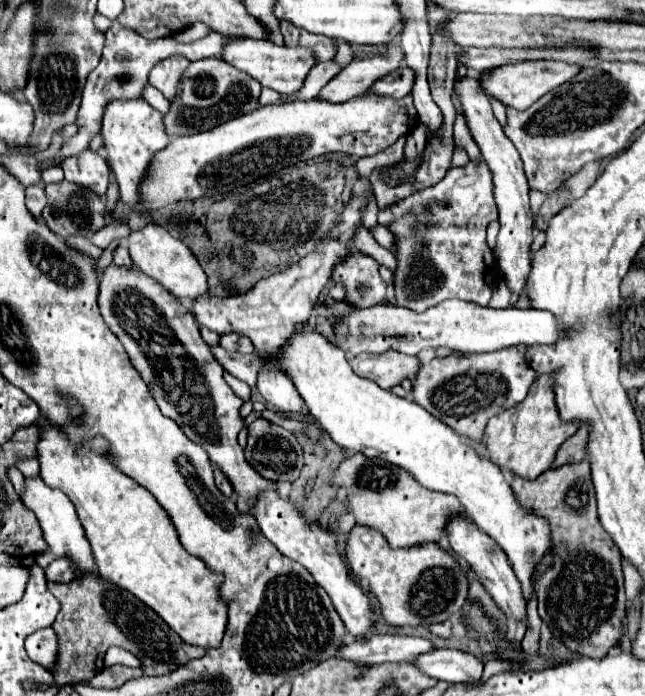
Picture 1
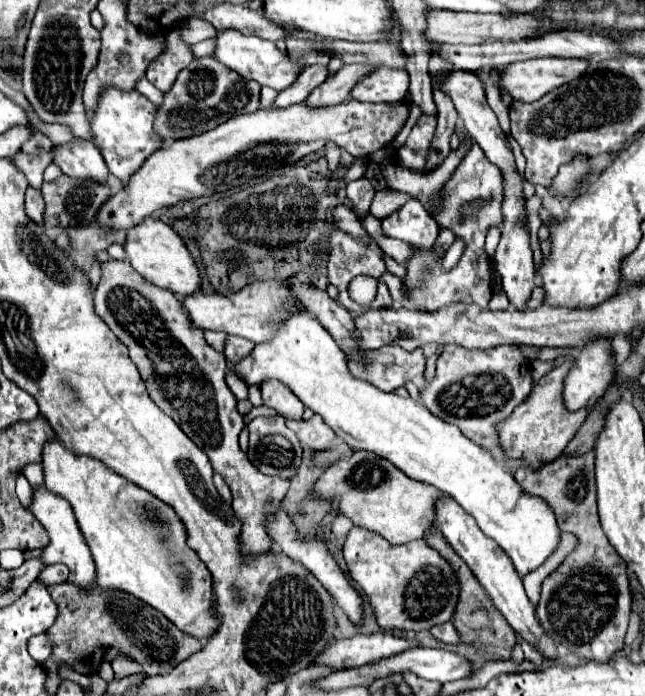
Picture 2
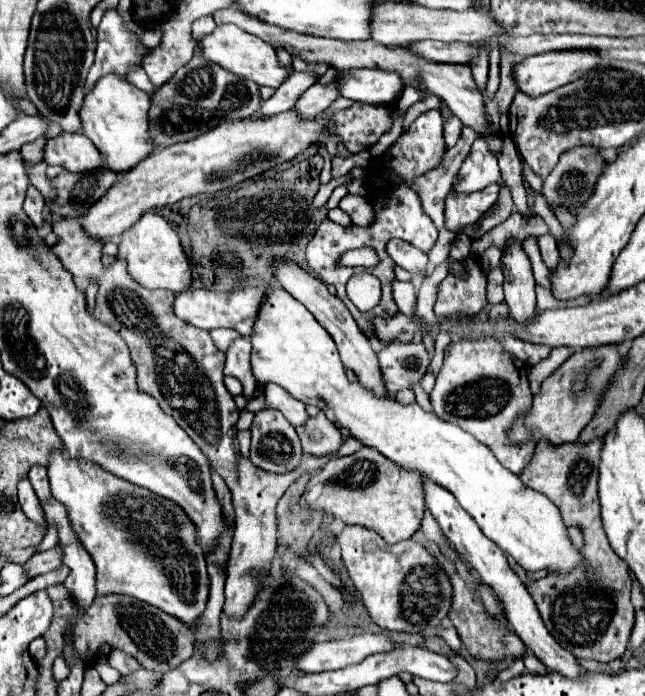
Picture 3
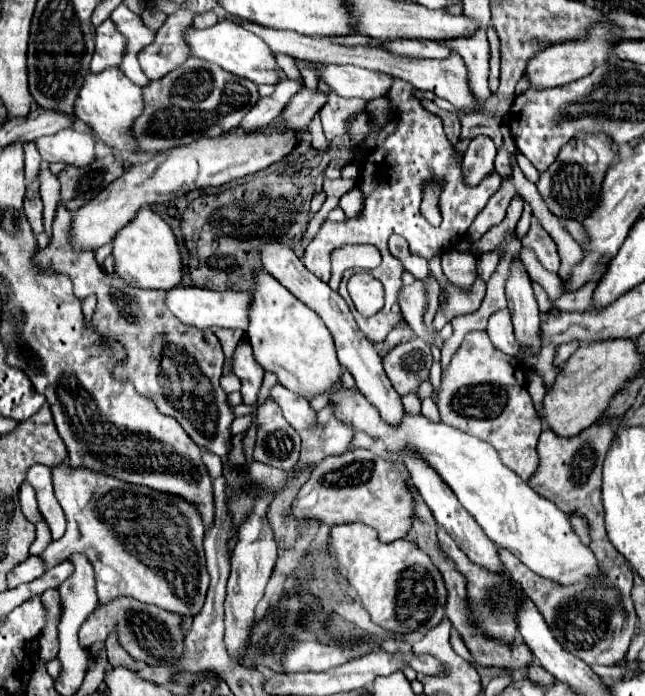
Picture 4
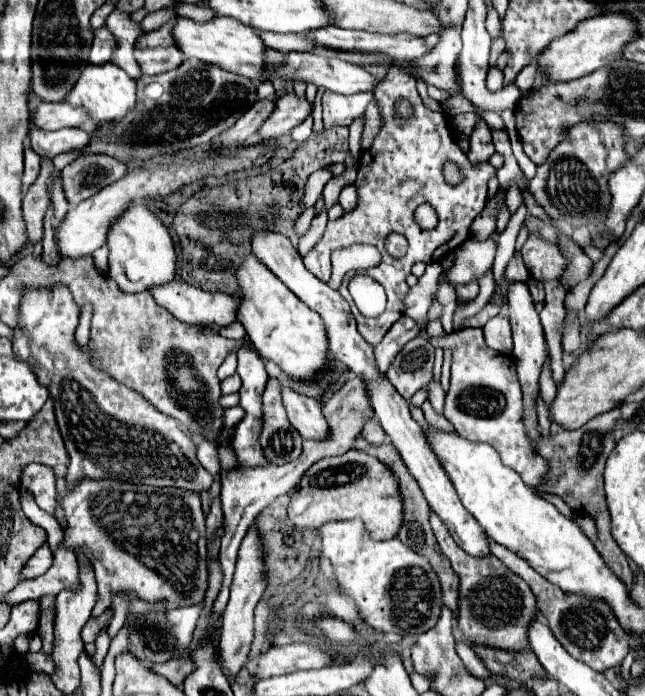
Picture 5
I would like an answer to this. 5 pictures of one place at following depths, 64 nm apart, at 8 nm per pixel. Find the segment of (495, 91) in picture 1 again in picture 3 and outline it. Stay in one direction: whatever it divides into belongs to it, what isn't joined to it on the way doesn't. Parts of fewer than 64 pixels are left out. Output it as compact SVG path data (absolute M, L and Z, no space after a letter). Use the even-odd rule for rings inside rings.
M558 50L558 52L544 52L544 54L534 54L528 56L524 60L520 60L520 64L516 64L516 84L518 90L530 94L530 96L538 96L550 90L556 90L568 82L574 82L578 78L582 78L584 74L588 74L596 64L600 62L600 56L596 50Z

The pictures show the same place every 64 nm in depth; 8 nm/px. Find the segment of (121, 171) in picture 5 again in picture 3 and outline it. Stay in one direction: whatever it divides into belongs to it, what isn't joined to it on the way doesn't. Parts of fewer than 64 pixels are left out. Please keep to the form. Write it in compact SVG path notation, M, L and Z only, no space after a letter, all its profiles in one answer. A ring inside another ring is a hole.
M108 166L94 168L90 172L62 170L52 180L58 190L58 198L52 204L52 212L58 216L72 216L72 218L84 216L86 206L104 196L104 192L116 182L118 176L120 172L114 172Z

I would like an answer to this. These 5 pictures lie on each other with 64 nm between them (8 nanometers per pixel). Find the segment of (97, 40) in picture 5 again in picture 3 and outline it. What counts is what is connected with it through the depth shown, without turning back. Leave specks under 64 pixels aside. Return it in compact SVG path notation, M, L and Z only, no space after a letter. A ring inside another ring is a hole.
M110 10L98 26L96 58L88 72L86 88L92 88L92 84L108 72L126 76L128 66L140 64L144 52L148 50L142 48L136 38L132 38L132 32L124 28L124 22L120 20L118 12Z

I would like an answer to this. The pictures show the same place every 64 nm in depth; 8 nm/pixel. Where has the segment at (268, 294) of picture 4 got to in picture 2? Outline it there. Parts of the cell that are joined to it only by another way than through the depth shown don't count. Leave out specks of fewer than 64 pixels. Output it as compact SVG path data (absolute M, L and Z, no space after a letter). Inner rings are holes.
M296 312L282 320L276 328L276 334L270 342L256 344L248 358L244 358L244 364L236 368L236 374L246 380L248 384L262 384L264 380L280 380L284 386L288 386L306 408L314 410L322 416L322 420L354 450L368 450L376 452L376 456L382 456L390 460L394 466L398 466L402 472L406 472L410 478L426 482L436 486L438 490L450 494L480 526L480 530L492 538L514 562L520 576L536 570L544 564L546 558L554 554L554 550L560 544L560 526L556 522L556 514L552 506L534 494L528 494L520 488L520 484L514 480L512 474L508 474L504 468L500 468L490 452L464 436L460 428L454 424L448 424L440 418L436 418L422 402L416 402L412 398L400 398L396 394L380 392L376 386L372 386L366 380L356 380L350 376L346 366L346 354L338 348L338 344L332 340L332 336L306 312Z

